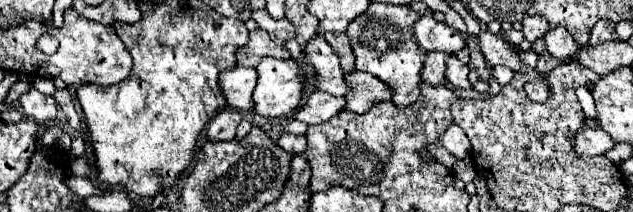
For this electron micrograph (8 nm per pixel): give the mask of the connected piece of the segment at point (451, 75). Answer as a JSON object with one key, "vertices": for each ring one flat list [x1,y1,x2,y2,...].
{"vertices":[[448,56,448,60,446,60,446,70,444,70,444,78,446,78,452,86,470,90,472,84,468,82,468,72,470,72,470,68,468,68,464,62,460,62,460,60,454,58,454,56]]}

